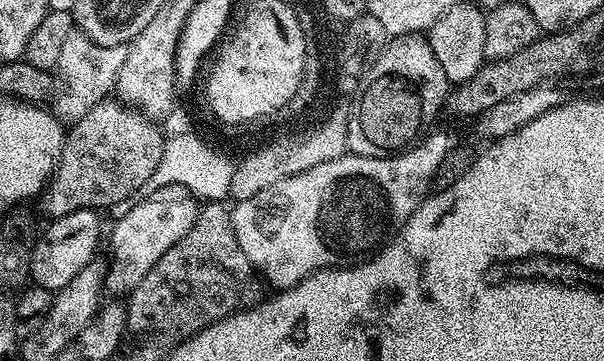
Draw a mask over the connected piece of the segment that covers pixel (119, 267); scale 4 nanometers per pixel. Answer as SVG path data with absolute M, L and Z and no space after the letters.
M172 184L169 187L161 188L155 193L151 193L150 196L145 197L145 199L139 201L136 205L134 205L131 210L129 210L127 213L123 215L123 217L119 217L115 220L115 222L112 224L113 232L108 232L107 235L107 243L109 239L109 247L111 250L113 250L113 256L109 259L109 267L107 263L107 270L104 272L103 275L103 287L106 292L110 291L110 296L113 297L125 297L128 296L130 291L133 291L135 289L135 285L139 285L139 281L143 281L143 277L147 277L147 273L151 273L151 269L155 265L155 261L159 261L159 257L163 257L163 253L167 253L167 249L171 249L171 245L175 245L175 241L179 241L180 239L185 236L187 233L187 229L191 229L191 225L195 221L195 217L197 216L197 212L199 210L199 203L196 198L193 197L189 193L189 191L186 188L180 187L177 184Z

